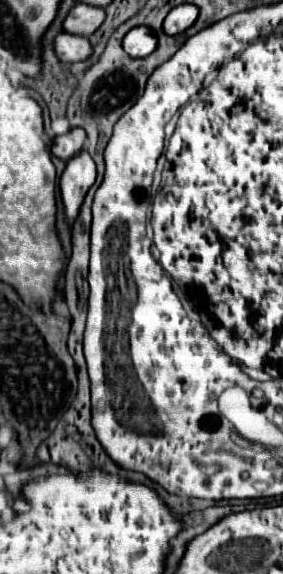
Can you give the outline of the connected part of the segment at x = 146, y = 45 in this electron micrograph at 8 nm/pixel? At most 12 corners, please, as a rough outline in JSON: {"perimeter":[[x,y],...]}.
{"perimeter":[[148,26],[124,36],[128,56],[144,58],[156,50],[158,38]]}

